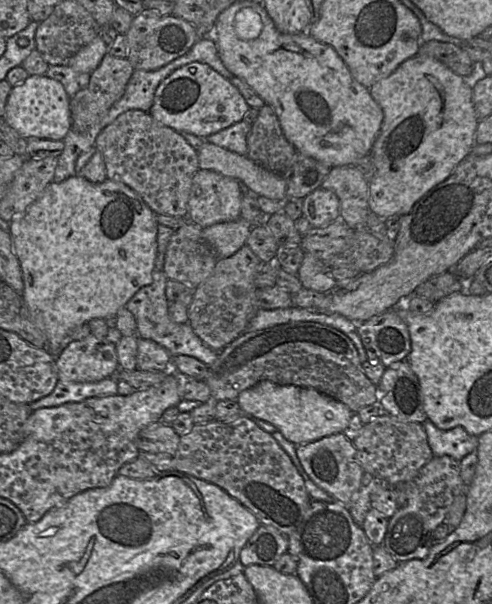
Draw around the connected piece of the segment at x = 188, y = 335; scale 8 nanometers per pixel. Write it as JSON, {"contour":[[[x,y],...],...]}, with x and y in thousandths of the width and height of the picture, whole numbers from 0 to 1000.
{"contour":[[[311,449],[311,465],[289,475],[254,505],[278,536],[278,558],[293,563],[311,563],[333,575],[350,589],[384,589],[429,608],[443,593],[447,581],[437,581],[417,571],[394,551],[384,535],[360,536],[348,530],[341,518],[343,500],[335,488],[339,457],[331,449]]]}

